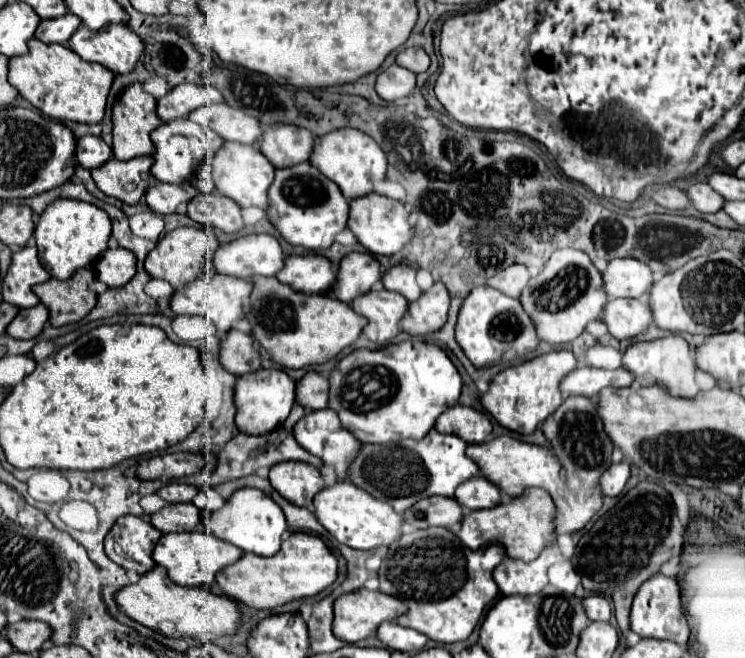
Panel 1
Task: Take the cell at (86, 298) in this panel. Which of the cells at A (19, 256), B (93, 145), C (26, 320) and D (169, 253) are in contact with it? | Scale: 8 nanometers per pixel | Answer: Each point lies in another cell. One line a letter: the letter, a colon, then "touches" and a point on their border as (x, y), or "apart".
A: touches (38, 284)
B: apart
C: touches (47, 311)
D: apart

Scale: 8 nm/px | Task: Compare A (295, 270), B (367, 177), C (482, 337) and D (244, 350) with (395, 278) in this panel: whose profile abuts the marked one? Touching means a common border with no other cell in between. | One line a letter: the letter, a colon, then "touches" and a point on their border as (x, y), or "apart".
A: apart
B: apart
C: apart
D: apart

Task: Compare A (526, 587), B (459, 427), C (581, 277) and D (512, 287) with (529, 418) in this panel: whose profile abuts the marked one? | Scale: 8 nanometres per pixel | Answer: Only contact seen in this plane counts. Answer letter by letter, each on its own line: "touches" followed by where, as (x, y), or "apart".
A: apart
B: touches (487, 414)
C: touches (557, 347)
D: apart

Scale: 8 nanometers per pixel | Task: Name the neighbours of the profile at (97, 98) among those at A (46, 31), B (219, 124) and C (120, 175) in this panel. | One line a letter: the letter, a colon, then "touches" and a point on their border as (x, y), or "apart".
A: touches (50, 43)
B: apart
C: apart

